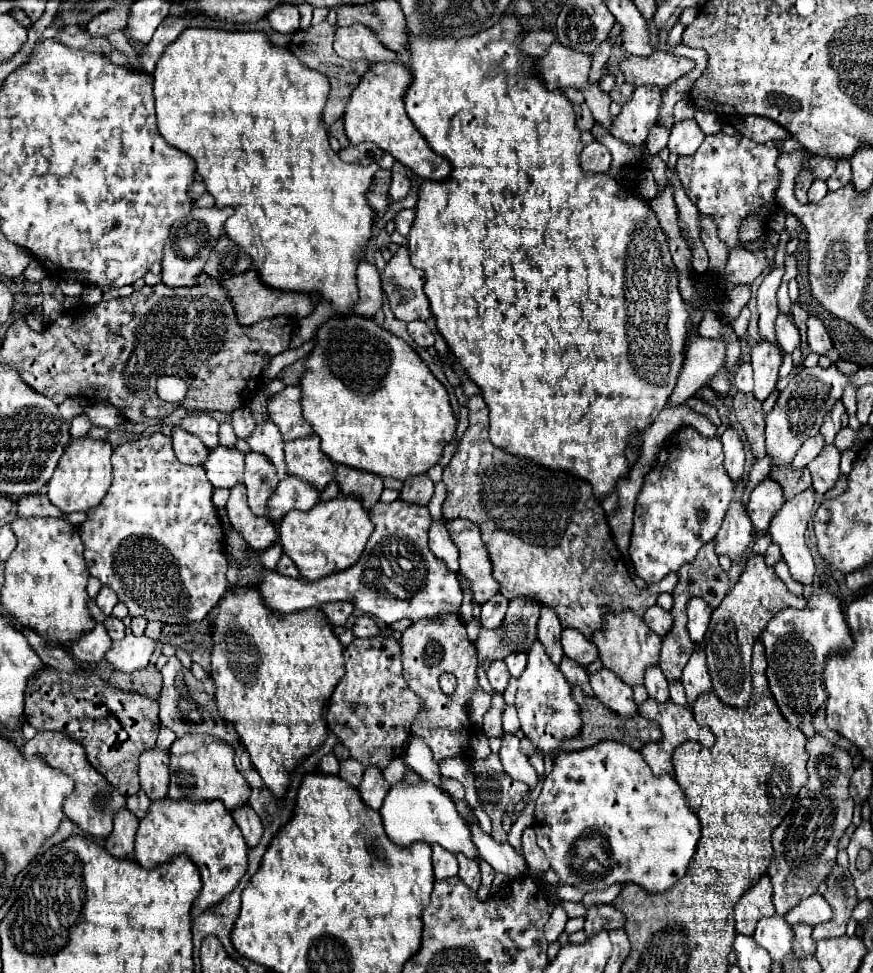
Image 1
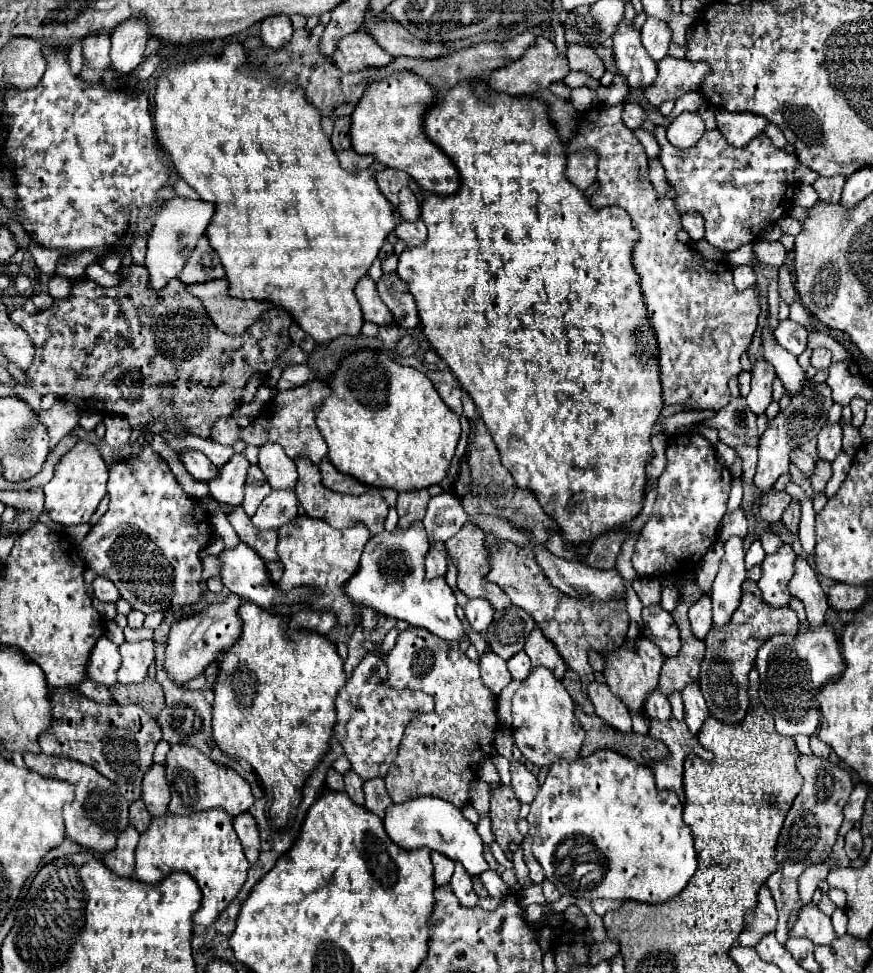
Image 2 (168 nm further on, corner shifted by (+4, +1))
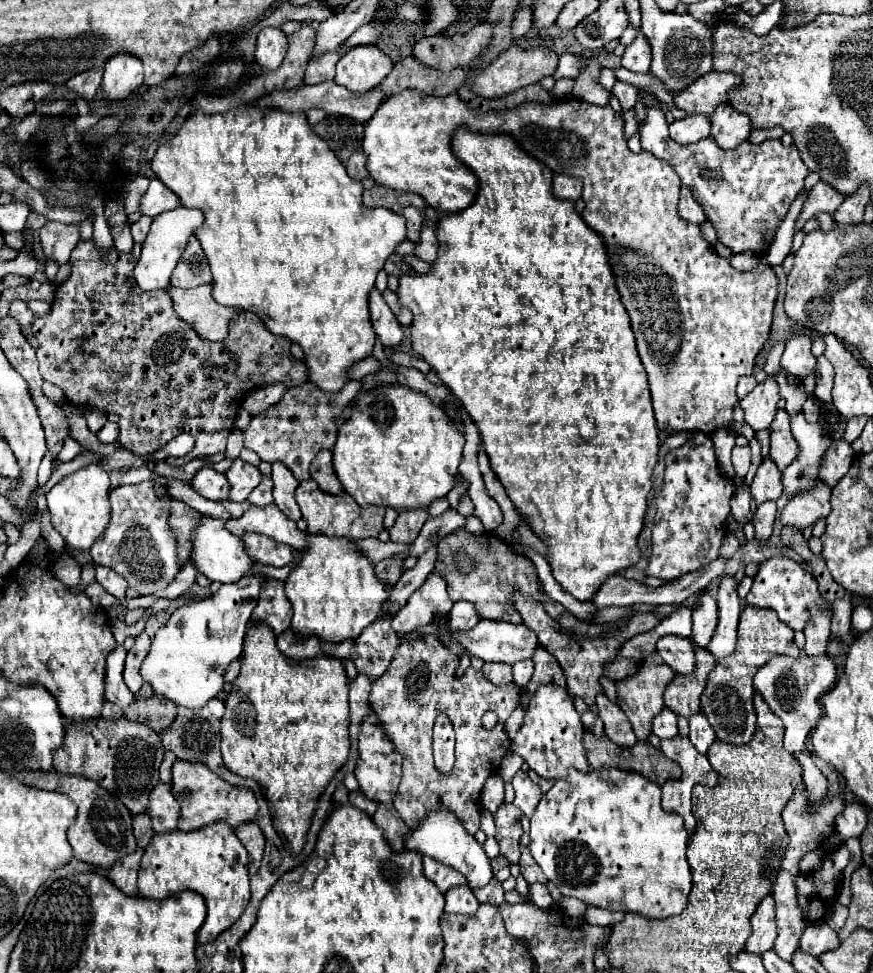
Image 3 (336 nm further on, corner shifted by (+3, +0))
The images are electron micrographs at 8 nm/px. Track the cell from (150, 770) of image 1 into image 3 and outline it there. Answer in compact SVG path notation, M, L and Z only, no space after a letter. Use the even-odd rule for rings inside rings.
M160 783L150 791L150 809L152 825L156 833L172 831L176 829L178 817L180 817L180 805L170 793L170 783Z

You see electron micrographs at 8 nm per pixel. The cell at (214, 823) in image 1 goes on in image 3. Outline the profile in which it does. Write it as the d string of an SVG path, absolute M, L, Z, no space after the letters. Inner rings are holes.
M218 821L194 831L176 829L152 837L138 871L138 893L150 899L164 899L184 889L200 893L206 901L208 915L202 925L202 943L216 939L244 913L250 899L248 853L236 839L234 827Z

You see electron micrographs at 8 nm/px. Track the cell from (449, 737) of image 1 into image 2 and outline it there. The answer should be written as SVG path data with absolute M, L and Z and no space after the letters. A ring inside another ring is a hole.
M409 628L399 632L393 650L389 650L385 656L385 662L387 662L387 686L391 686L393 690L403 690L403 688L413 692L421 690L435 700L433 714L417 714L411 718L411 722L405 728L403 740L399 744L399 754L385 776L385 786L391 800L395 804L401 804L419 796L437 796L463 810L469 804L469 788L471 782L477 780L479 764L487 754L491 754L495 744L495 736L499 730L497 696L481 682L479 664L471 662L459 650L459 642L447 642L443 638L435 638L435 634L423 628Z

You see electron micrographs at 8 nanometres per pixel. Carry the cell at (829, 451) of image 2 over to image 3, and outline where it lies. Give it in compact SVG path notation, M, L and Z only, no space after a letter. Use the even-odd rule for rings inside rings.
M844 439L832 441L820 461L820 479L830 487L834 487L848 473L852 457L854 457L854 451L850 443L846 443Z

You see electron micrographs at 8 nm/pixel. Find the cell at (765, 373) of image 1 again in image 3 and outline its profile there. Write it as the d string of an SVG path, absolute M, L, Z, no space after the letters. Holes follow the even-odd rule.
M766 377L764 383L758 383L754 391L740 401L740 407L744 409L744 421L754 429L768 429L776 415L776 403L778 403L778 383L774 377Z

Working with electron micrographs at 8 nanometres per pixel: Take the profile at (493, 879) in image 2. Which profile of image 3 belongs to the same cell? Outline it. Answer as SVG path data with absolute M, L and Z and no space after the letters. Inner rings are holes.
M424 857L424 875L434 881L438 885L438 889L442 893L446 893L450 887L454 885L460 885L460 883L466 883L464 875L460 875L458 871L454 871L452 867L446 867L444 863L432 859L432 857Z

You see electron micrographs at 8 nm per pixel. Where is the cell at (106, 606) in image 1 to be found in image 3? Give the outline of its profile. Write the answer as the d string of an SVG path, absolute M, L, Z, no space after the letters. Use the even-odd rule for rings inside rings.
M96 567L96 581L98 581L110 595L114 595L118 601L124 599L128 585L126 585L124 579L120 579L120 575L116 575L112 569L108 569L108 567Z

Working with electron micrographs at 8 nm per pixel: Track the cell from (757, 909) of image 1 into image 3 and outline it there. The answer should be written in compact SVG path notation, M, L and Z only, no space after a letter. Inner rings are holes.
M772 895L764 897L756 909L756 913L752 915L752 935L746 941L746 951L762 955L764 951L774 947L774 939L776 939L776 923L774 923L774 899Z

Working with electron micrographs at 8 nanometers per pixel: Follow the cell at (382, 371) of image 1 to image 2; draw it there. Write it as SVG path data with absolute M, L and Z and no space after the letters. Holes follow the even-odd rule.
M361 350L349 354L333 378L329 380L331 396L319 408L317 428L321 430L327 446L331 464L355 480L373 488L393 488L397 492L423 490L433 484L441 484L447 476L459 442L459 416L451 412L441 396L437 394L431 380L407 366L395 364L385 352Z

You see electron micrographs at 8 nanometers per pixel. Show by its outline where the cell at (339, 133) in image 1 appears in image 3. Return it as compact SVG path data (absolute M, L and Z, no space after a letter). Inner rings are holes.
M328 115L320 125L314 127L314 133L318 133L330 149L336 153L336 157L344 163L352 151L360 149L364 127L362 123L344 117L344 115Z

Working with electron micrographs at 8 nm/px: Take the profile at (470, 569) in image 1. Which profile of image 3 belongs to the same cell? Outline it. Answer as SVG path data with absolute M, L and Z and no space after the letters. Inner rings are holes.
M466 529L454 531L444 541L438 543L438 565L434 571L440 571L448 583L448 593L454 601L470 601L476 605L482 619L496 619L496 621L510 621L522 623L520 613L512 605L512 591L520 589L524 595L530 595L544 603L548 615L568 615L568 611L552 601L546 595L538 593L538 575L536 567L530 559L516 555L510 551L508 543L492 535L492 545L488 535L472 535Z

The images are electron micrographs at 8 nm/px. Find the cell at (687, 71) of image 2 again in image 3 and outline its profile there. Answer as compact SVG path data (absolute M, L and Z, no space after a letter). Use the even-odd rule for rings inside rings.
M710 71L708 75L702 75L694 83L690 83L686 89L672 93L672 99L678 109L712 115L712 111L726 101L726 93L738 83L740 79L734 73Z

